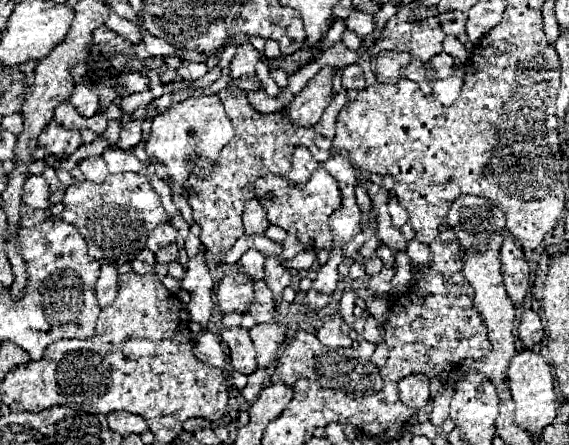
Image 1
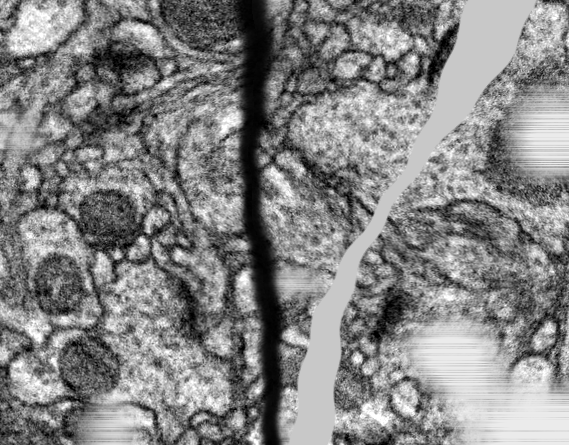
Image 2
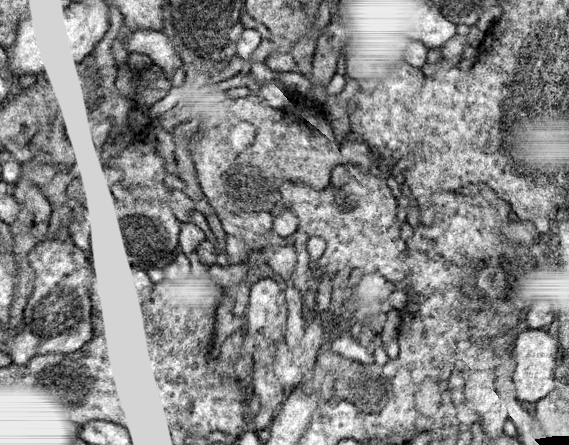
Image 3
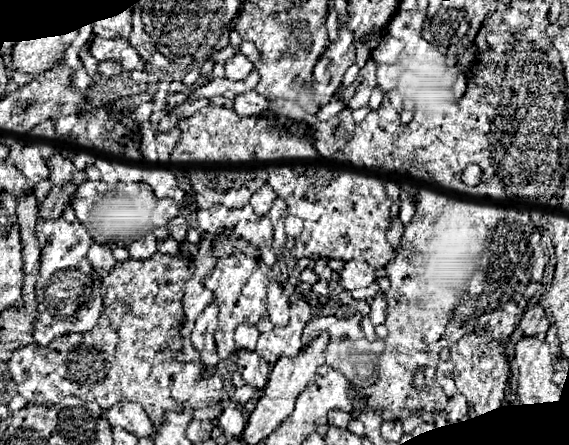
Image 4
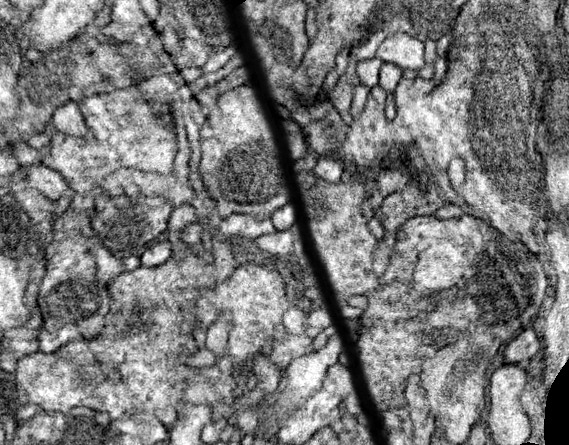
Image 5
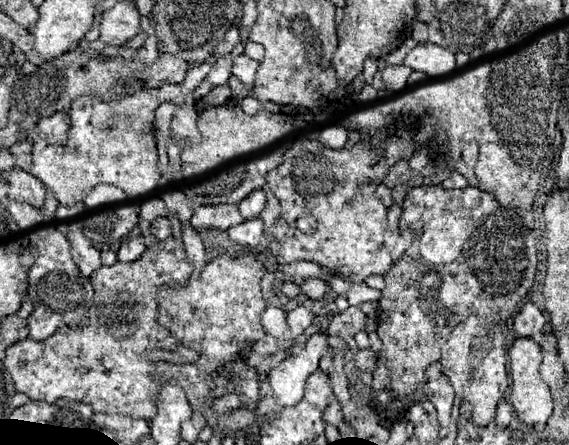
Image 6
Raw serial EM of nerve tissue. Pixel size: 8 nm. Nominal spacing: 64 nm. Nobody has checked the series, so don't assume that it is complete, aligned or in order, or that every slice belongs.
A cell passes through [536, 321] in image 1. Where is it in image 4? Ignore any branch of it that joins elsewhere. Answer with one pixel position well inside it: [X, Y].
[534, 323]

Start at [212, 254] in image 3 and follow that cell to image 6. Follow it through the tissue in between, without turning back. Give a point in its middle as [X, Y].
[160, 228]

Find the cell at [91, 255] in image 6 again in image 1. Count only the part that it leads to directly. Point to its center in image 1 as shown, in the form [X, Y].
[107, 286]

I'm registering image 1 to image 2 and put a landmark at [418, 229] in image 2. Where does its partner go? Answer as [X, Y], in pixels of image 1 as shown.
[424, 221]

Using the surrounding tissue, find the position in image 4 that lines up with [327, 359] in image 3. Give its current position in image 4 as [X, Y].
[314, 332]

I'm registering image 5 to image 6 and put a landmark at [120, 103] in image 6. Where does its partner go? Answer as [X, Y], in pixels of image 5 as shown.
[135, 88]

